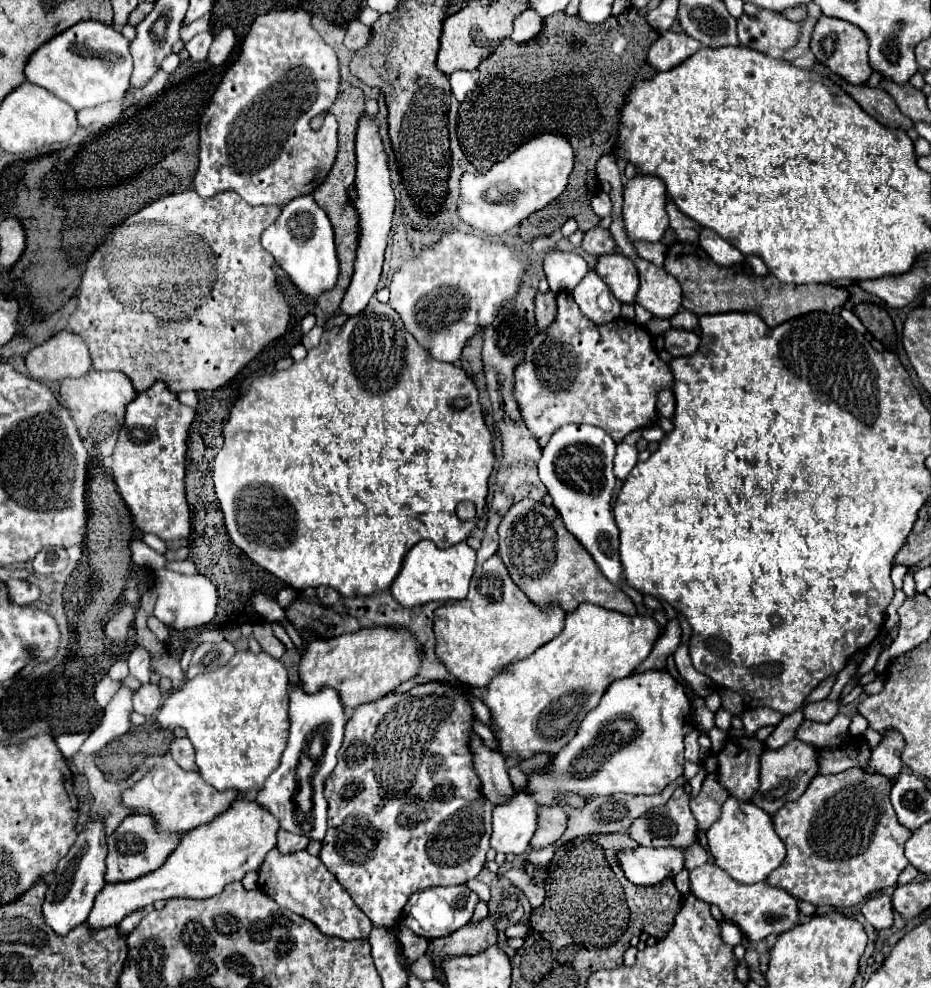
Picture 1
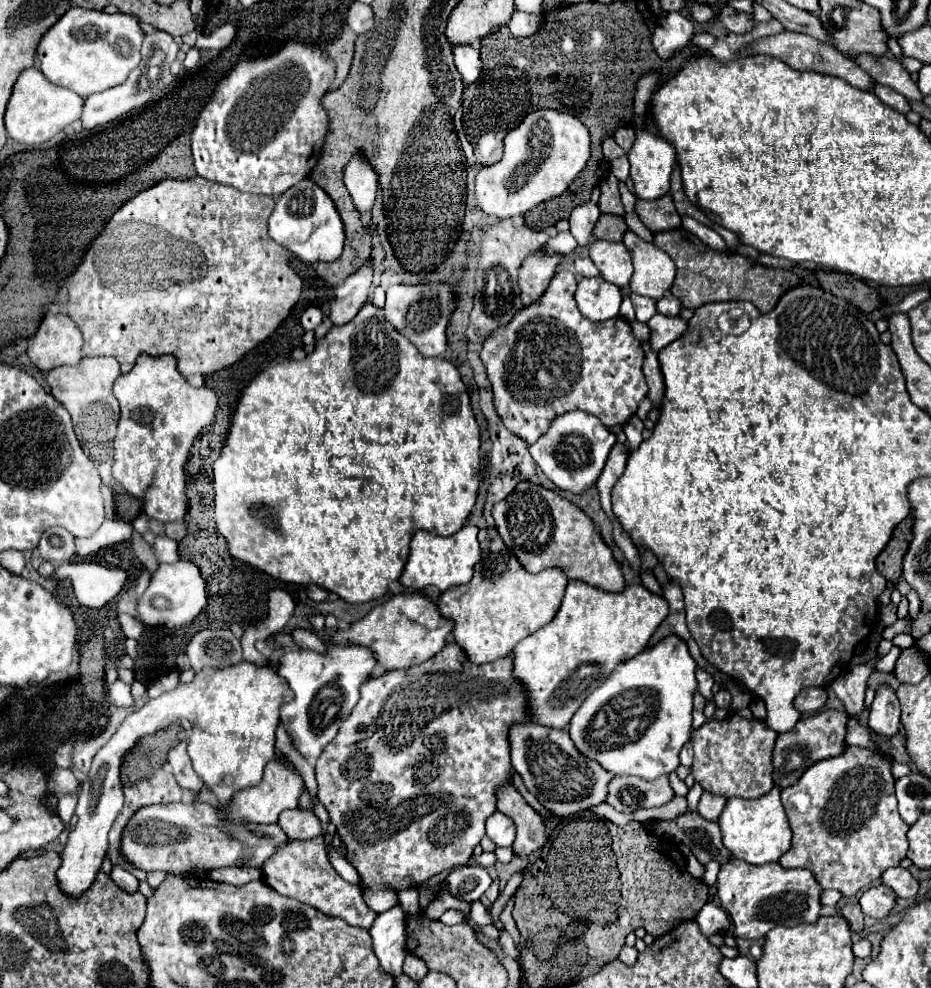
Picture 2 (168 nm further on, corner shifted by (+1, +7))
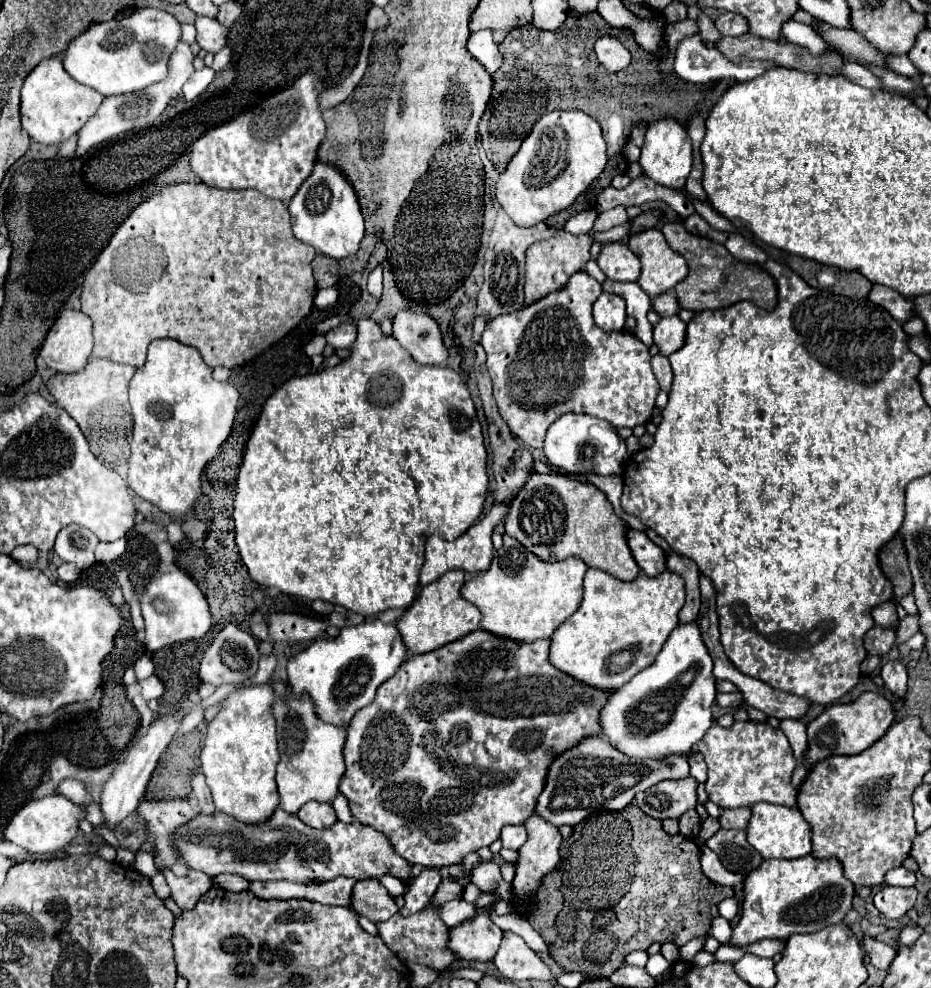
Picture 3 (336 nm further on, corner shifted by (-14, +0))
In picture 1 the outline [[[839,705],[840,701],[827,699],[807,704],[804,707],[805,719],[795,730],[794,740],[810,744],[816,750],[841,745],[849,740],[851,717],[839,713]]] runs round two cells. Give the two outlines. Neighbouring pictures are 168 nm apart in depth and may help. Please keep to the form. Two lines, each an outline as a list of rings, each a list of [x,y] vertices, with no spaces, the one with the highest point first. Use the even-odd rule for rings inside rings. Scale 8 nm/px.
[[[827,699],[810,702],[804,707],[804,717],[817,723],[826,723],[839,713],[840,701],[829,701]]]
[[[837,713],[831,721],[826,723],[817,723],[804,719],[799,728],[795,730],[795,738],[798,742],[810,744],[816,750],[841,745],[849,740],[848,729],[851,717],[844,713]]]

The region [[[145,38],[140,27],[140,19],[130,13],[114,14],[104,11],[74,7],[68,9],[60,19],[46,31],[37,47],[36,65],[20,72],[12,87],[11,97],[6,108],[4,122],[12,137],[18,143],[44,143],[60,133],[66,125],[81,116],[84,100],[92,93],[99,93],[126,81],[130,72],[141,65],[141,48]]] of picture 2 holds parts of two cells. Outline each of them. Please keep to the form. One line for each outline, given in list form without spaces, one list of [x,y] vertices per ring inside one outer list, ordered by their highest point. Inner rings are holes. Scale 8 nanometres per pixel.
[[[74,7],[61,15],[60,19],[42,37],[37,47],[36,66],[46,79],[56,85],[71,89],[86,100],[92,93],[99,93],[99,91],[124,83],[130,72],[141,65],[141,48],[144,38],[140,19],[136,15],[121,12],[109,15],[104,11]]]
[[[32,66],[20,72],[12,87],[11,97],[6,108],[4,122],[8,131],[7,137],[12,137],[18,143],[44,143],[60,133],[66,125],[76,121],[81,116],[84,104],[83,97],[78,93],[56,85],[46,79],[38,66]]]

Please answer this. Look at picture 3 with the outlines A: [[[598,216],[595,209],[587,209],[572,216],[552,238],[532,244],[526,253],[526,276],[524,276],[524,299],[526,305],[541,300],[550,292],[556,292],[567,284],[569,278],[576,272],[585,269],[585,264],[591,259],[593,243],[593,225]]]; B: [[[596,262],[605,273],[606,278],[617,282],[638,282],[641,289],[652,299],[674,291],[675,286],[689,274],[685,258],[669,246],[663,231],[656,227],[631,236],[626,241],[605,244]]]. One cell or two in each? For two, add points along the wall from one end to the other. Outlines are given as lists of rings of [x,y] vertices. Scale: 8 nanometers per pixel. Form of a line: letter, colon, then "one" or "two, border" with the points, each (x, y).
A: two, border (563, 230), (574, 235), (592, 233)
B: two, border (626, 241), (628, 247), (640, 262), (640, 272), (636, 281)

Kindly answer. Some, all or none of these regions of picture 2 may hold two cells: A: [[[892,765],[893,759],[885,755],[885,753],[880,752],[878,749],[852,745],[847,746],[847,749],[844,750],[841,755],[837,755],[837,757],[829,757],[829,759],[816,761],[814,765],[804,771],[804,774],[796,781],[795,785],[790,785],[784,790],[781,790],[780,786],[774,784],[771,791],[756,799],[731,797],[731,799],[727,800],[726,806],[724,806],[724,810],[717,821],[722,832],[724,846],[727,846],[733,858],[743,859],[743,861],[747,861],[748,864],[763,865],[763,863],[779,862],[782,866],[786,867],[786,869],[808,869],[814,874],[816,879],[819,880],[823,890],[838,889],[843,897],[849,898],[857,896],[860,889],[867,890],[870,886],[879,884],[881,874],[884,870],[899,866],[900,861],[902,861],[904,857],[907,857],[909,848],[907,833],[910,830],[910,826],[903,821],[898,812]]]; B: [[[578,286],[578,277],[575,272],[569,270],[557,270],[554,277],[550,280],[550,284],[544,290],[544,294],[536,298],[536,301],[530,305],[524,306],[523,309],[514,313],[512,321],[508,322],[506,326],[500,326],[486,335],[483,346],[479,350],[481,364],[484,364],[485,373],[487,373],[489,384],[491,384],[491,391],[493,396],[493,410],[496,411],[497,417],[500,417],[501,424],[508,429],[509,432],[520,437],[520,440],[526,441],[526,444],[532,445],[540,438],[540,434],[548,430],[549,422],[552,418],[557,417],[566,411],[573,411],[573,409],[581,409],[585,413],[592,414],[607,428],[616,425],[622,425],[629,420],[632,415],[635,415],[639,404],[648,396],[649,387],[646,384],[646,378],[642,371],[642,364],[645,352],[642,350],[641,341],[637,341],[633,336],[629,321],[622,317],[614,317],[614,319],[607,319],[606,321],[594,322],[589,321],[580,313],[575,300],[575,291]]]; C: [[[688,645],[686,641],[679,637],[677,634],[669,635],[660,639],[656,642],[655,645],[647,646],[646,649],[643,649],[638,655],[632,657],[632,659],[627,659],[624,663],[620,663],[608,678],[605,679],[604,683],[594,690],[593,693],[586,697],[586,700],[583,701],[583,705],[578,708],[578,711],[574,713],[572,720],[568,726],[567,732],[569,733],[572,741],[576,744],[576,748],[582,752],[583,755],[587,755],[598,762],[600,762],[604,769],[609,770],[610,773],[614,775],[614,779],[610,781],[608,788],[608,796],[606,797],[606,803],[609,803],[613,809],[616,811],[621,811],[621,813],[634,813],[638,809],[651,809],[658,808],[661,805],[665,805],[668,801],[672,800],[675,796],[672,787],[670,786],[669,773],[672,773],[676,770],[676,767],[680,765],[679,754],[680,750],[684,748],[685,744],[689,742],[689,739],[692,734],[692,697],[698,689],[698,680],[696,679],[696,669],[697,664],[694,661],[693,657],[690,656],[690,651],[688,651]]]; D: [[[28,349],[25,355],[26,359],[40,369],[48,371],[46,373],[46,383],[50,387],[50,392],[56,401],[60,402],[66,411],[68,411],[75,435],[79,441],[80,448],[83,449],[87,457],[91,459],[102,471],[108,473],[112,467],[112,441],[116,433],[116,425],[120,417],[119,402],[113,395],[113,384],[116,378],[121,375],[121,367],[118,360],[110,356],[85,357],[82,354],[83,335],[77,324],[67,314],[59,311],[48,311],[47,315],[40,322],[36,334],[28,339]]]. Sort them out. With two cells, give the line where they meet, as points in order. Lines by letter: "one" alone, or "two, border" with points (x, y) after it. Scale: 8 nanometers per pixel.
A: two, border (781, 790), (780, 801), (792, 835), (790, 848), (779, 861)
B: one
C: two, border (667, 775), (660, 774), (652, 779), (637, 775), (614, 776)
D: two, border (83, 356), (75, 364), (55, 366), (48, 371)

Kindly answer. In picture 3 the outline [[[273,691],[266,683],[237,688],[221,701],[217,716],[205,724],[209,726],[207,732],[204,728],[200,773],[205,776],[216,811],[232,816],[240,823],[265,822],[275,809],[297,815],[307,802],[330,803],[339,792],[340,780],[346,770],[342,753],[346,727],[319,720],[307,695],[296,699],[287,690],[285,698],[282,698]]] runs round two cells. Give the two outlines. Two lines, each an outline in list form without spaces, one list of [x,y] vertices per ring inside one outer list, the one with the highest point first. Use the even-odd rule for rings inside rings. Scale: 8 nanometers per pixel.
[[[269,684],[243,686],[221,701],[221,710],[204,728],[200,752],[201,771],[205,776],[216,811],[240,823],[259,824],[278,809],[279,795],[276,766],[280,755],[273,706],[275,692]]]
[[[289,690],[285,694],[285,698],[276,695],[273,706],[280,755],[276,766],[278,809],[297,815],[307,802],[330,803],[337,796],[340,780],[346,770],[342,753],[346,727],[333,726],[319,720],[307,695],[296,699]]]

